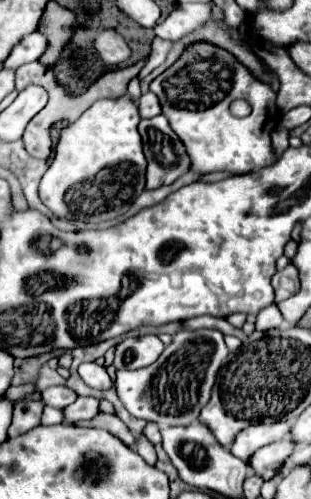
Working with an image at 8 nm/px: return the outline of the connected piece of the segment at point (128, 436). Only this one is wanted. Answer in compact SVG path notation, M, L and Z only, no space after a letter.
M99 412L99 414L97 414L97 416L93 416L91 420L77 422L77 426L105 428L105 430L109 430L113 436L121 438L127 446L135 446L135 442L137 442L137 438L133 436L133 432L127 428L127 424L125 424L117 414L105 414L105 412Z

